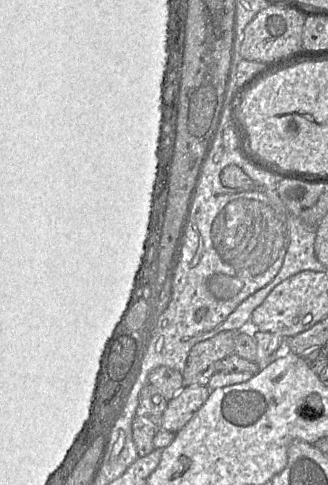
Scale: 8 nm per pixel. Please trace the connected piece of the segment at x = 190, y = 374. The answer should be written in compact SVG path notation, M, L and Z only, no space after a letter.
M226 331L195 344L188 355L186 367L181 373L184 386L207 386L216 372L217 363L234 354L237 331Z

